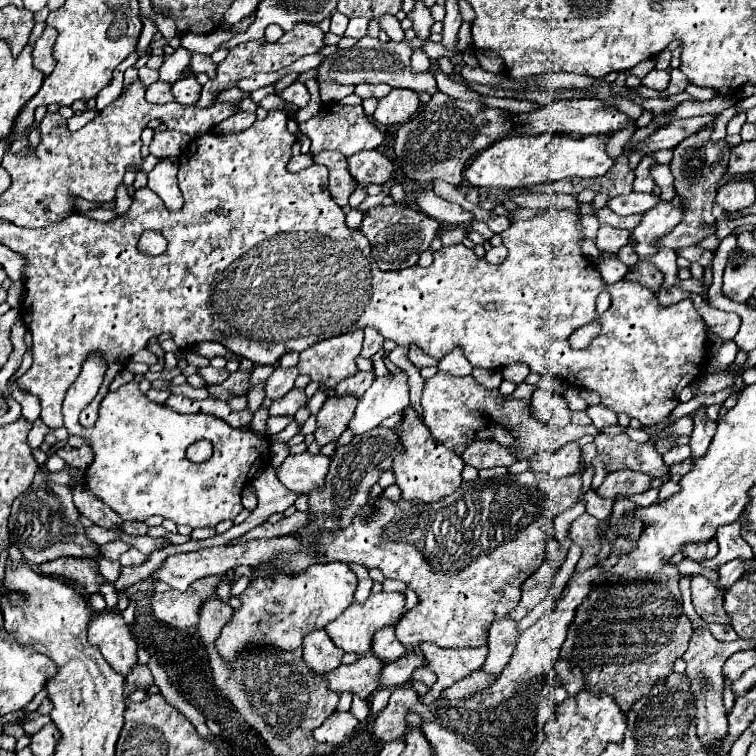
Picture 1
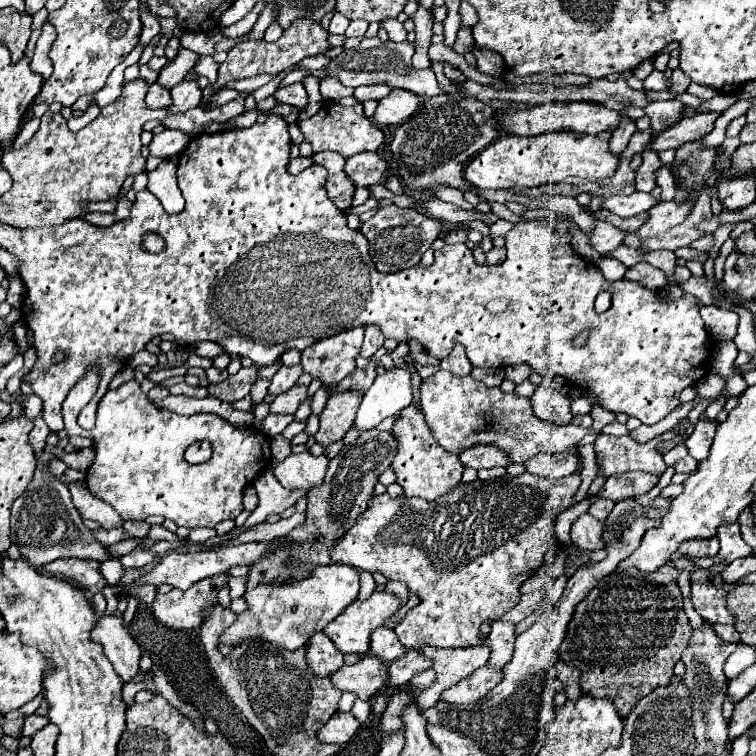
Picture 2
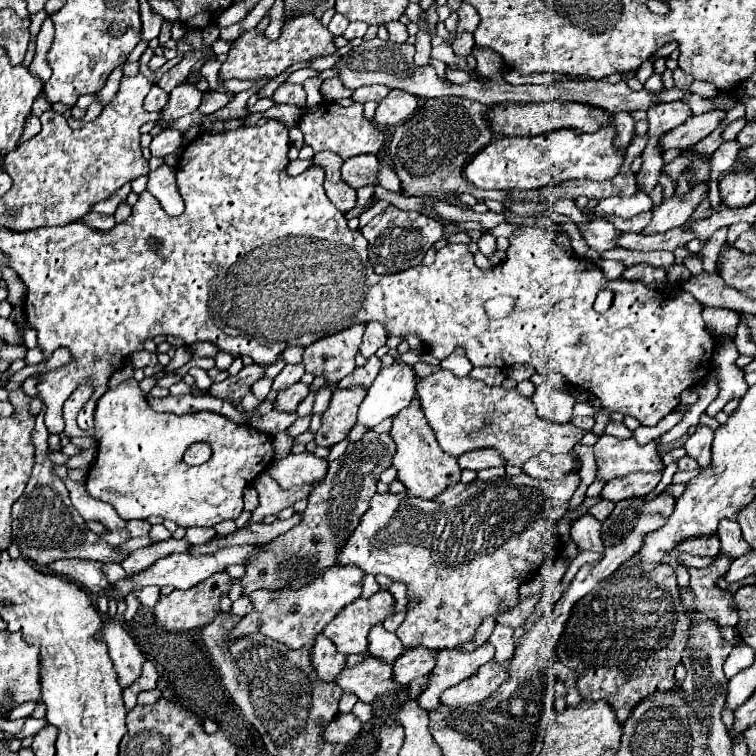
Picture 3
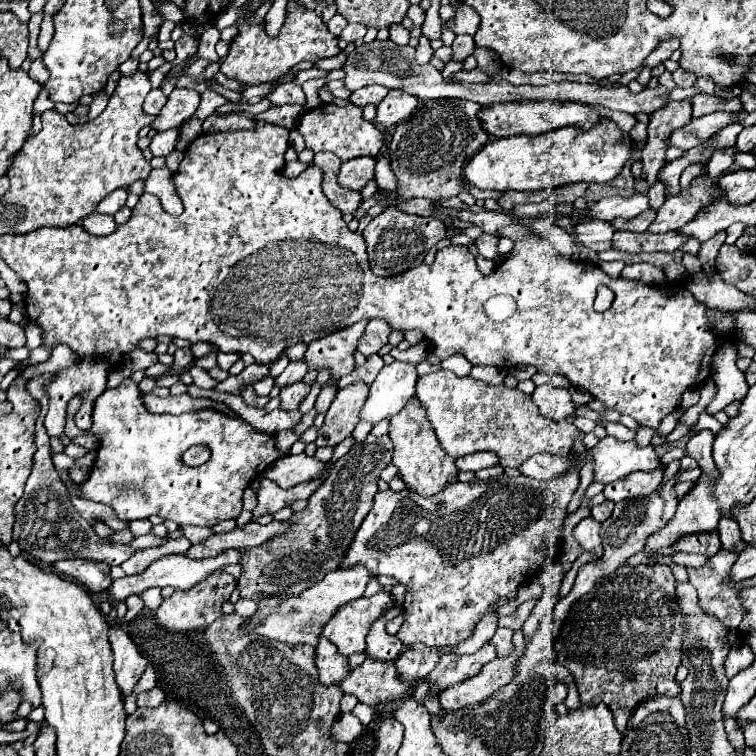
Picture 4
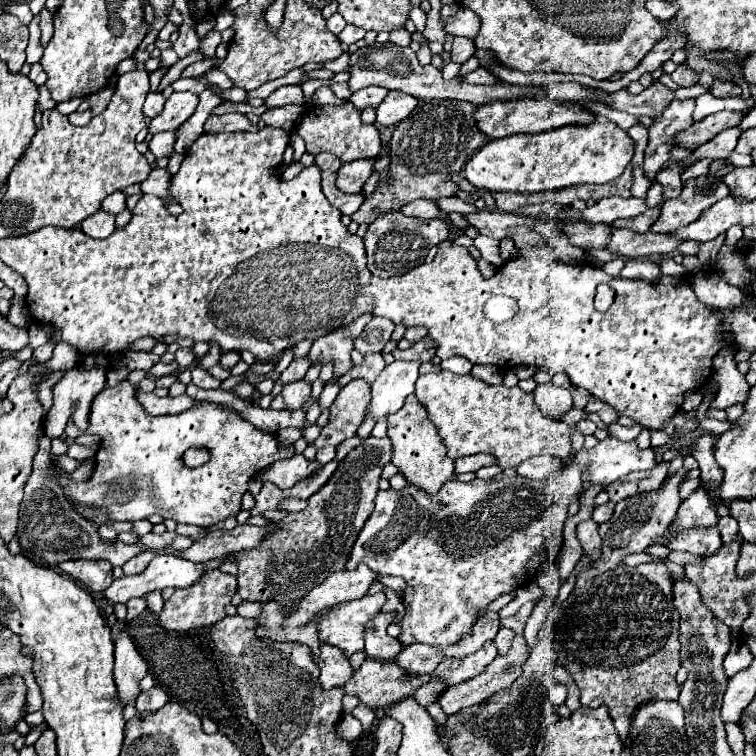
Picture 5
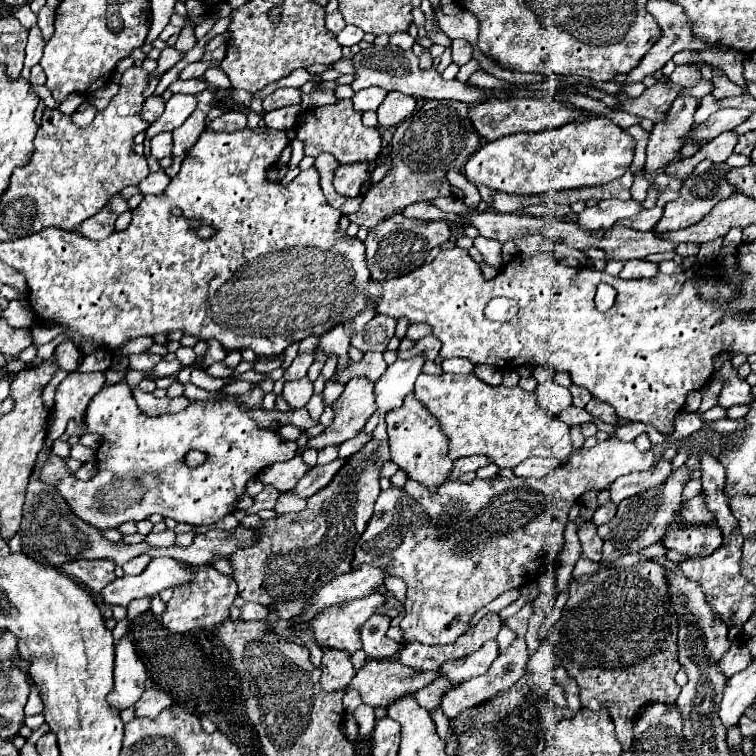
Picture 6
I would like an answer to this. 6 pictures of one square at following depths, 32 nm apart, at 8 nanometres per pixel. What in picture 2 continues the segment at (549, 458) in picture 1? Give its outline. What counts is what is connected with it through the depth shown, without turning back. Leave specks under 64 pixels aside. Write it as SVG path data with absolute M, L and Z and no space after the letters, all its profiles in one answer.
M572 446L570 450L564 450L560 454L548 454L540 452L532 456L526 462L526 470L536 476L550 476L550 478L564 478L578 470L580 458L578 458L578 446Z

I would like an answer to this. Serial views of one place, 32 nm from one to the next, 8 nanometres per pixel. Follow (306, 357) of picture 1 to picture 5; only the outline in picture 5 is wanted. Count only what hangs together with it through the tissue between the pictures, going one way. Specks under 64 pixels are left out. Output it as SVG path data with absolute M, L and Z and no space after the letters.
M360 316L356 322L338 328L336 332L330 332L328 336L322 336L316 340L308 352L308 358L312 364L332 364L334 366L334 378L340 378L346 374L354 362L350 358L354 350L354 340L362 334L364 326L370 322L370 316Z

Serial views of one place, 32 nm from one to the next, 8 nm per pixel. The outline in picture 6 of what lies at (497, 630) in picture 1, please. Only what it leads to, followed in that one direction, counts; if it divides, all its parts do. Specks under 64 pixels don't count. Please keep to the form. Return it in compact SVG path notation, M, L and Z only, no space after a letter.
M502 628L500 632L498 632L498 636L496 636L496 642L498 642L498 648L500 648L500 652L504 652L510 644L512 644L512 640L516 638L516 634L510 630L510 628Z

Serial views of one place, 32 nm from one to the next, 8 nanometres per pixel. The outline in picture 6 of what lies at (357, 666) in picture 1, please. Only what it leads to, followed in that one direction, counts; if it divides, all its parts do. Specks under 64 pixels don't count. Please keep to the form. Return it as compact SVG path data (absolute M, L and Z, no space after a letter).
M396 658L390 660L366 660L366 664L356 672L348 690L356 690L364 704L378 708L390 706L394 700L414 694L418 688L430 684L438 672L416 672L404 668Z

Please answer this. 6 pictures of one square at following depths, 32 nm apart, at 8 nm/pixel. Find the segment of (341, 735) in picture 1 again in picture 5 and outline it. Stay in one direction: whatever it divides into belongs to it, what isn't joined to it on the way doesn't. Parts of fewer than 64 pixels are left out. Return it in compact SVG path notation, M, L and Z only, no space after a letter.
M344 714L336 724L336 734L346 742L354 742L360 736L360 732L362 732L362 724L352 714Z

